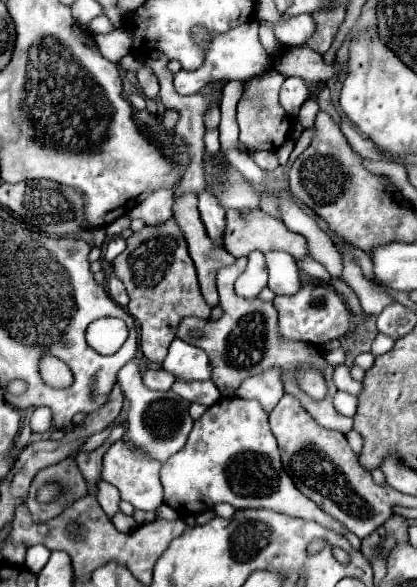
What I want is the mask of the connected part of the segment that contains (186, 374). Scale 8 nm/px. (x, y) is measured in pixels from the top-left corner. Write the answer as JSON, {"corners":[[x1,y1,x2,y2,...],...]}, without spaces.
{"corners":[[179,338,171,342,163,368,171,370,171,374,175,374,175,378,183,382,211,378,211,364,209,364,205,350,191,346]]}

